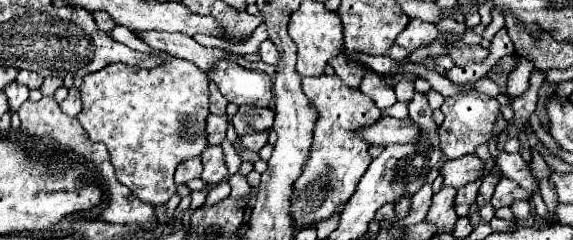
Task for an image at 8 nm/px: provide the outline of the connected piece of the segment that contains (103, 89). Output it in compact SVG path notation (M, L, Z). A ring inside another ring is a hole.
M153 50L153 56L161 54L165 62L157 68L133 68L129 64L117 62L105 66L95 74L83 78L81 84L81 100L83 110L77 114L83 130L89 140L103 142L109 150L111 164L115 168L115 176L121 184L125 184L133 196L141 202L159 206L167 204L175 194L177 186L173 182L175 168L189 158L197 158L203 154L207 144L207 116L209 116L209 78L201 72L193 62L185 58L171 56L163 50Z

